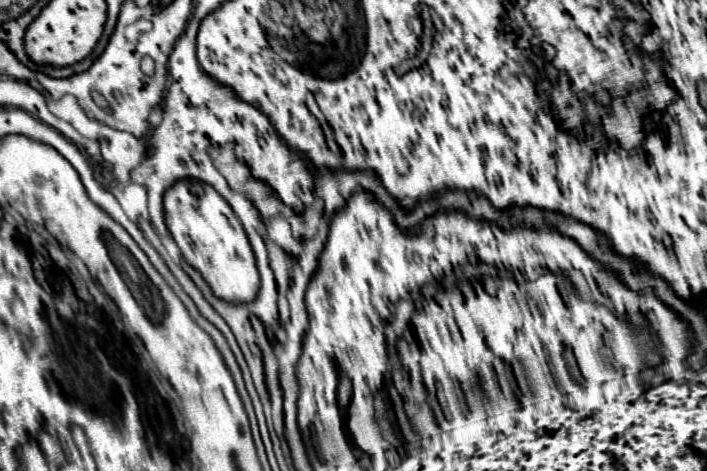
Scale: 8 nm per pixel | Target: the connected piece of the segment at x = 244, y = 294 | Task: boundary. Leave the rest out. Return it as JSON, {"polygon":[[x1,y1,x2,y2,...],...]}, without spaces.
{"polygon":[[179,180,165,192,163,210,165,224,177,242,181,256,187,264,199,270,217,298,231,304,247,304,255,300,259,292,255,254,235,212,211,186,199,180]]}

